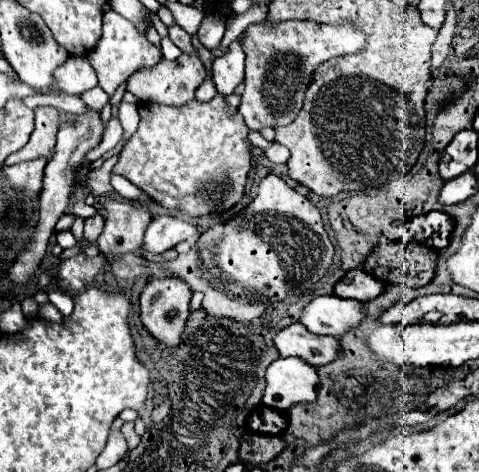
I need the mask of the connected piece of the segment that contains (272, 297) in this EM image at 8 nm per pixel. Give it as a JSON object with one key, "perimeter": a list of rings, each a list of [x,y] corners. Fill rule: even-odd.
{"perimeter":[[[270,174],[262,180],[258,196],[244,212],[200,234],[198,244],[184,256],[168,264],[156,264],[138,254],[128,254],[116,264],[116,276],[126,280],[176,276],[194,292],[204,294],[202,310],[208,316],[250,324],[254,318],[260,318],[270,304],[314,288],[328,272],[332,256],[334,246],[322,224],[320,210],[280,176]]]}

